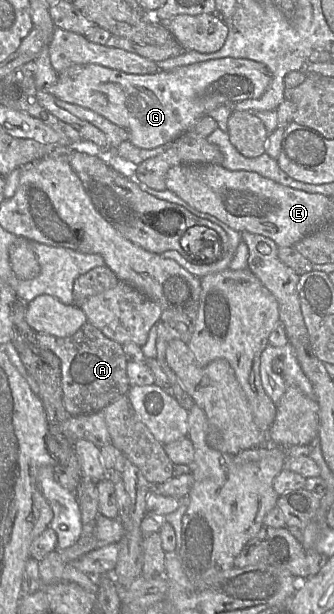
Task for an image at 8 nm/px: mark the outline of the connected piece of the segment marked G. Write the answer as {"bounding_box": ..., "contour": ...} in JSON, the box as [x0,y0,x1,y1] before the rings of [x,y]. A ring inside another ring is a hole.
{"bounding_box":[49,57,271,149],"contour":[[[225,57],[221,59],[204,61],[192,65],[181,66],[168,71],[162,70],[154,74],[145,74],[145,75],[128,74],[98,64],[79,64],[79,65],[70,66],[69,68],[65,69],[61,73],[58,73],[57,83],[49,88],[49,93],[52,94],[56,99],[60,99],[67,103],[76,104],[81,107],[87,108],[101,115],[111,123],[124,128],[128,132],[129,141],[133,145],[142,149],[153,149],[165,145],[169,142],[173,142],[174,140],[182,136],[185,132],[187,132],[189,129],[191,129],[199,119],[201,119],[203,116],[208,115],[209,112],[211,112],[212,110],[220,106],[233,107],[236,103],[242,100],[257,99],[261,97],[267,90],[270,82],[271,82],[271,75],[269,70],[264,64],[249,59],[243,59],[243,58]]]}

